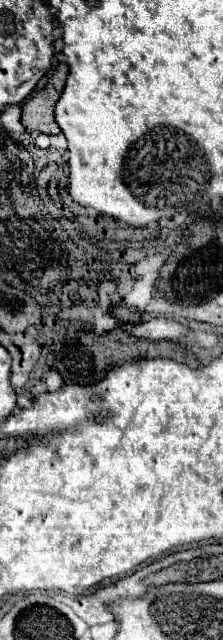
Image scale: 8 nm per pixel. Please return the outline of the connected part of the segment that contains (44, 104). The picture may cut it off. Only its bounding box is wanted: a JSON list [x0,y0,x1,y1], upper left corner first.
[22,63,68,135]

